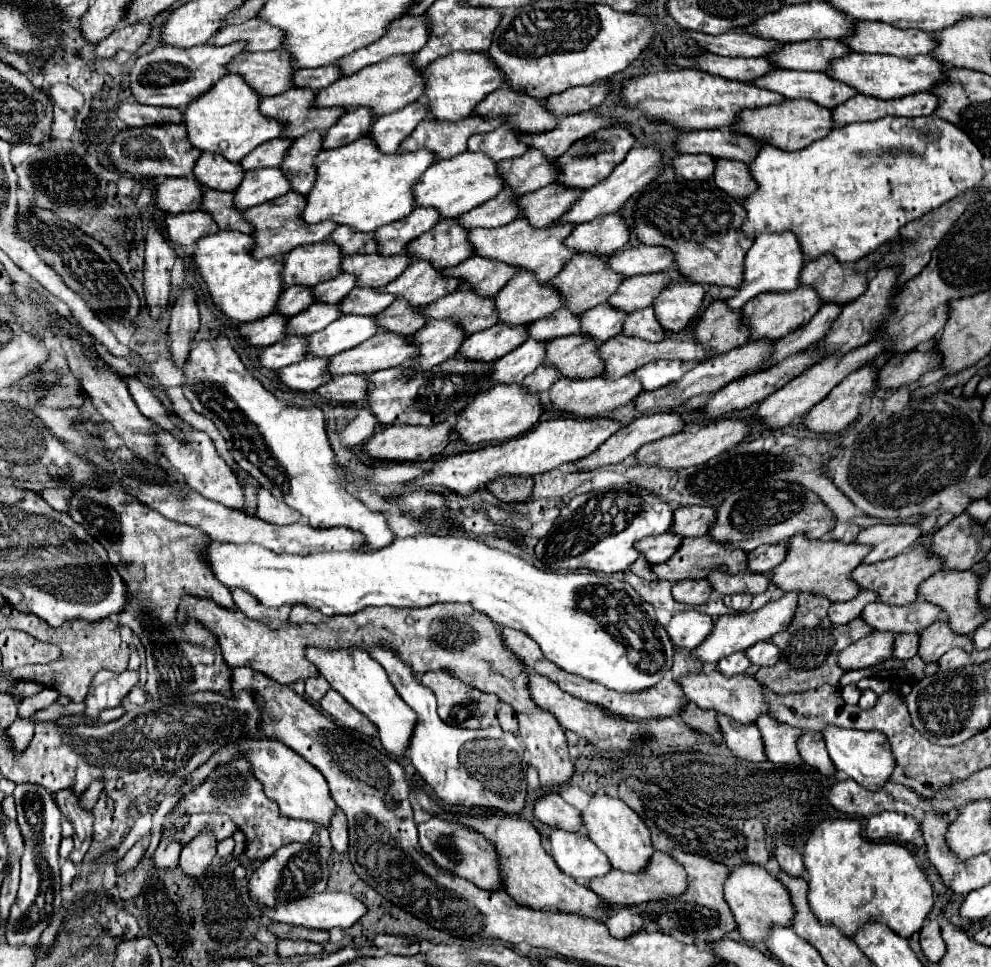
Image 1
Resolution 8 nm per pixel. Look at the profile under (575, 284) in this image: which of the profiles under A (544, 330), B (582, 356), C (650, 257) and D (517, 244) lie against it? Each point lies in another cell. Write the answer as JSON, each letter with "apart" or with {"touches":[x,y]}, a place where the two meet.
{"A":{"touches":[571,311]},"B":"apart","C":{"touches":[614,270]},"D":{"touches":[562,268]}}

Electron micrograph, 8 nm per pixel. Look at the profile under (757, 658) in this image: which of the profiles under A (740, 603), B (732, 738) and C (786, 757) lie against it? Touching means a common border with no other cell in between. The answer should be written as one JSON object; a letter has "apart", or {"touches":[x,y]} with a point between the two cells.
{"A":"apart","B":"apart","C":"apart"}

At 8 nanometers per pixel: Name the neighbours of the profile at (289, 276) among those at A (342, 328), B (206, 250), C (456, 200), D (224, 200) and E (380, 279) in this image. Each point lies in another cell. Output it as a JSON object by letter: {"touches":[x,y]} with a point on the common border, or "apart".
{"A":"apart","B":{"touches":[282,272]},"C":"apart","D":"apart","E":{"touches":[341,263]}}

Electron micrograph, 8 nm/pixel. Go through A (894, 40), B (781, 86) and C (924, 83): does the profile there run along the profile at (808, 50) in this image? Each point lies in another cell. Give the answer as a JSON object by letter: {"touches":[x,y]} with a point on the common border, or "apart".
{"A":{"touches":[847,45]},"B":{"touches":[804,70]},"C":{"touches":[837,58]}}

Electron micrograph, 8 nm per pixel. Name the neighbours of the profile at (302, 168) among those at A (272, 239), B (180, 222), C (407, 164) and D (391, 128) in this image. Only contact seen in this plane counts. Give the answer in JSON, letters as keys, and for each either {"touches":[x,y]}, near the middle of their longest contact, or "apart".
{"A":{"touches":[298,192]},"B":"apart","C":{"touches":[315,170]},"D":"apart"}

